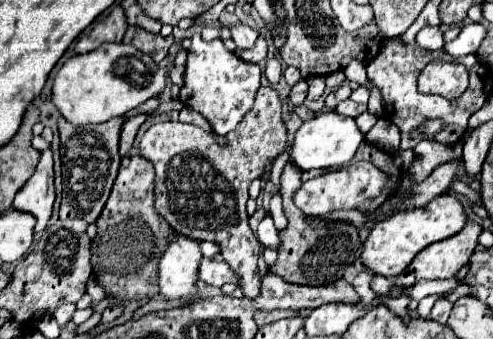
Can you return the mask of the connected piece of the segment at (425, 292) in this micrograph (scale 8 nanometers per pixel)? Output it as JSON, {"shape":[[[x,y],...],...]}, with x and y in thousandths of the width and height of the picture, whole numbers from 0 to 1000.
{"shape":[[[921,817],[903,826],[852,826],[828,853],[824,864],[834,882],[852,888],[864,873],[895,870],[927,844],[931,844],[931,835]]]}

